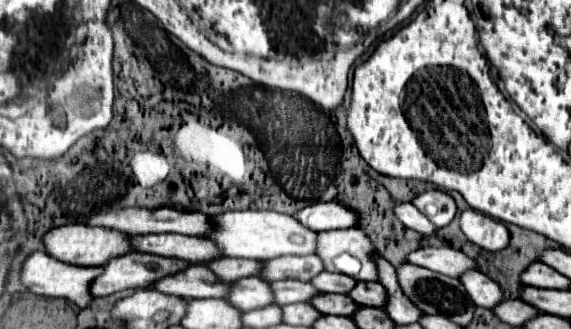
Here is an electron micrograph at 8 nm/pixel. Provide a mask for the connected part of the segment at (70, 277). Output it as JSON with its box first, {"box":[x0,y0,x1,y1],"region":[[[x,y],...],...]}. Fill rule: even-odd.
{"box":[22,251,100,309],"region":[[[36,251],[32,253],[22,269],[22,283],[36,295],[44,295],[44,297],[62,297],[72,301],[76,307],[86,309],[90,307],[90,303],[94,301],[92,293],[90,293],[90,285],[94,281],[94,277],[100,273],[100,267],[78,267],[78,265],[70,265],[70,263],[62,263],[54,257],[50,257],[44,251]]]}

